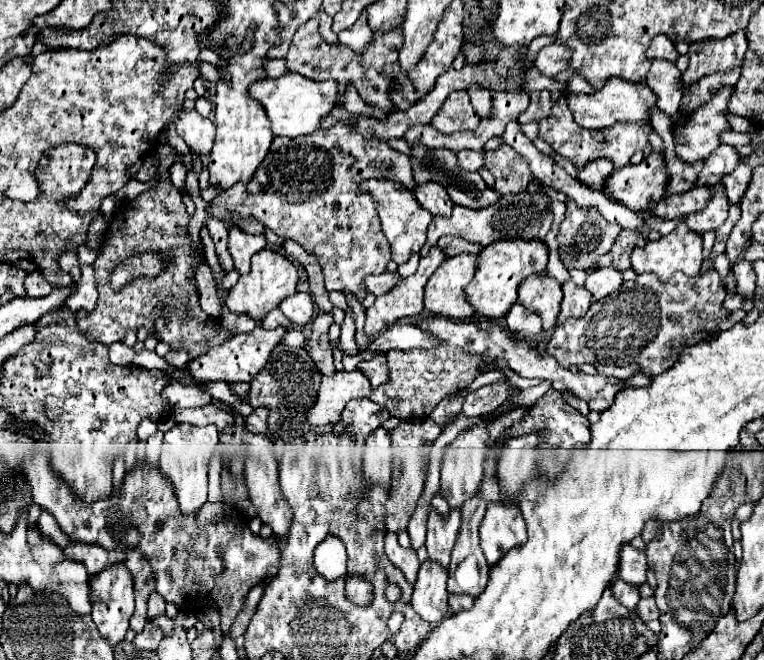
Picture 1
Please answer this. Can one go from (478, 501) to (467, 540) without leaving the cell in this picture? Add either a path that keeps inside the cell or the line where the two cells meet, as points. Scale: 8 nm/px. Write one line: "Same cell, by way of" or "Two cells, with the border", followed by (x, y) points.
Same cell, by way of (467, 511)

